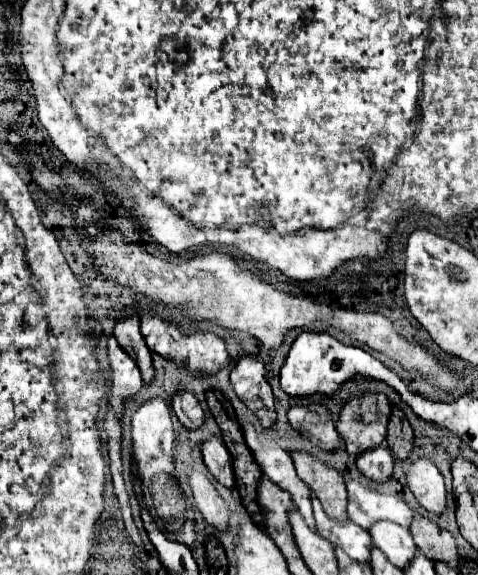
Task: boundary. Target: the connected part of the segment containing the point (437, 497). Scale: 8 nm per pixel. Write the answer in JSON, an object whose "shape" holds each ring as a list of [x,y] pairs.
{"shape":[[[429,458],[411,462],[407,470],[407,484],[421,506],[441,514],[445,510],[445,484],[437,466]]]}

